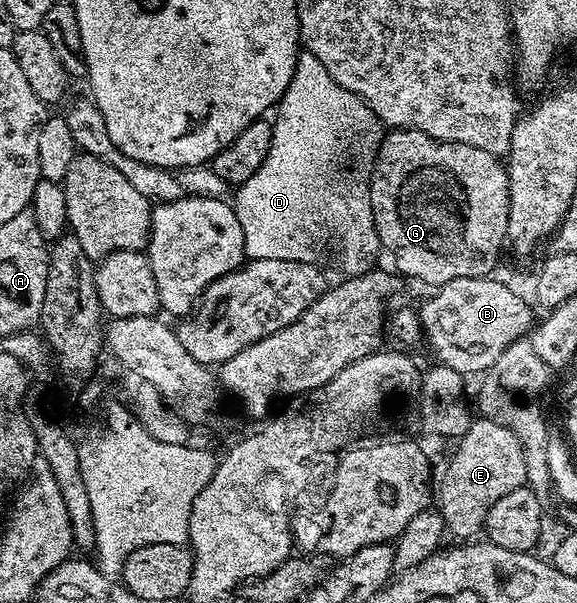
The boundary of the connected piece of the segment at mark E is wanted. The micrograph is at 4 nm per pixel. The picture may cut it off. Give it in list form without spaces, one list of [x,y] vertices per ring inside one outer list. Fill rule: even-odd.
[[[482,416],[472,421],[456,446],[459,447],[447,462],[447,471],[443,474],[439,490],[437,486],[437,509],[447,525],[447,534],[455,537],[452,539],[475,540],[484,533],[489,508],[526,483],[525,452],[521,440],[517,440],[505,424],[497,424]]]

